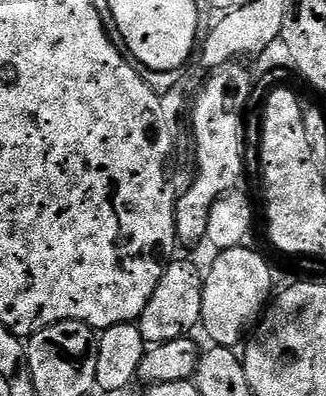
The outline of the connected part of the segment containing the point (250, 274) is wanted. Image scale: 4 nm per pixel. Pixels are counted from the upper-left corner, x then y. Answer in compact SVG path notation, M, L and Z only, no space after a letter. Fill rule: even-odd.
M247 247L220 251L203 278L201 328L207 331L210 343L220 348L234 349L235 343L239 339L242 341L248 329L262 317L273 296L270 292L271 268L266 258Z

